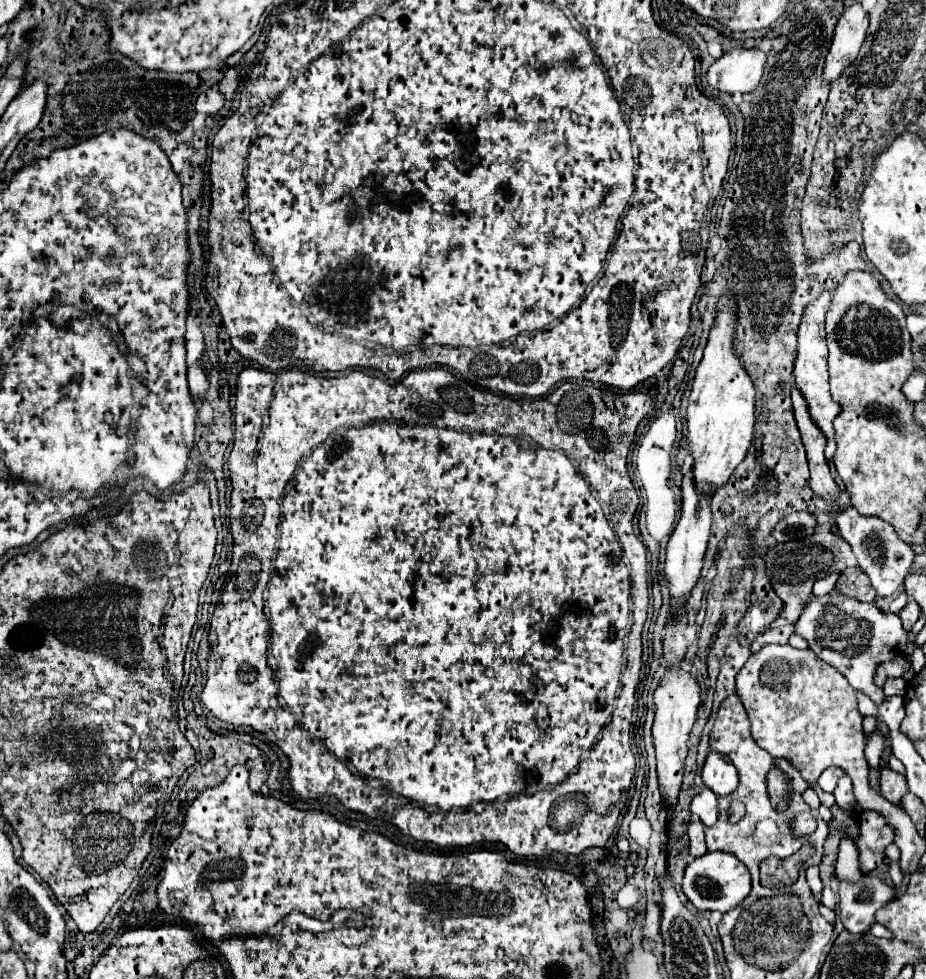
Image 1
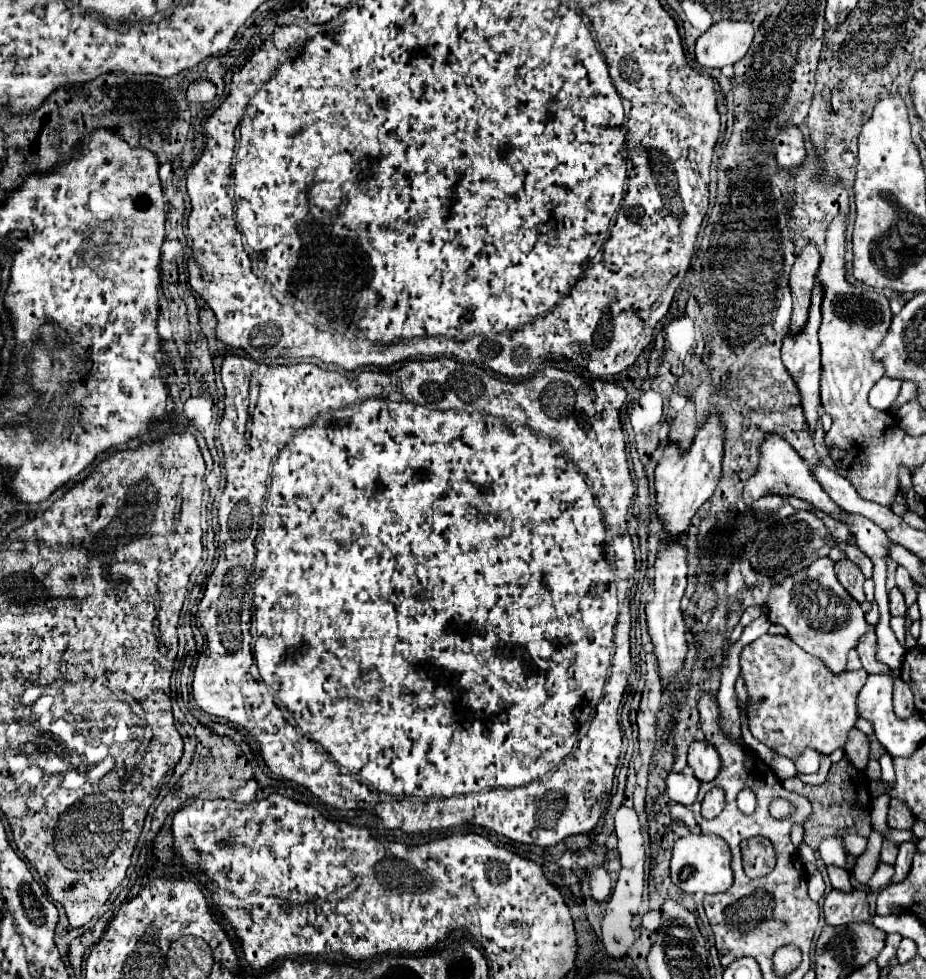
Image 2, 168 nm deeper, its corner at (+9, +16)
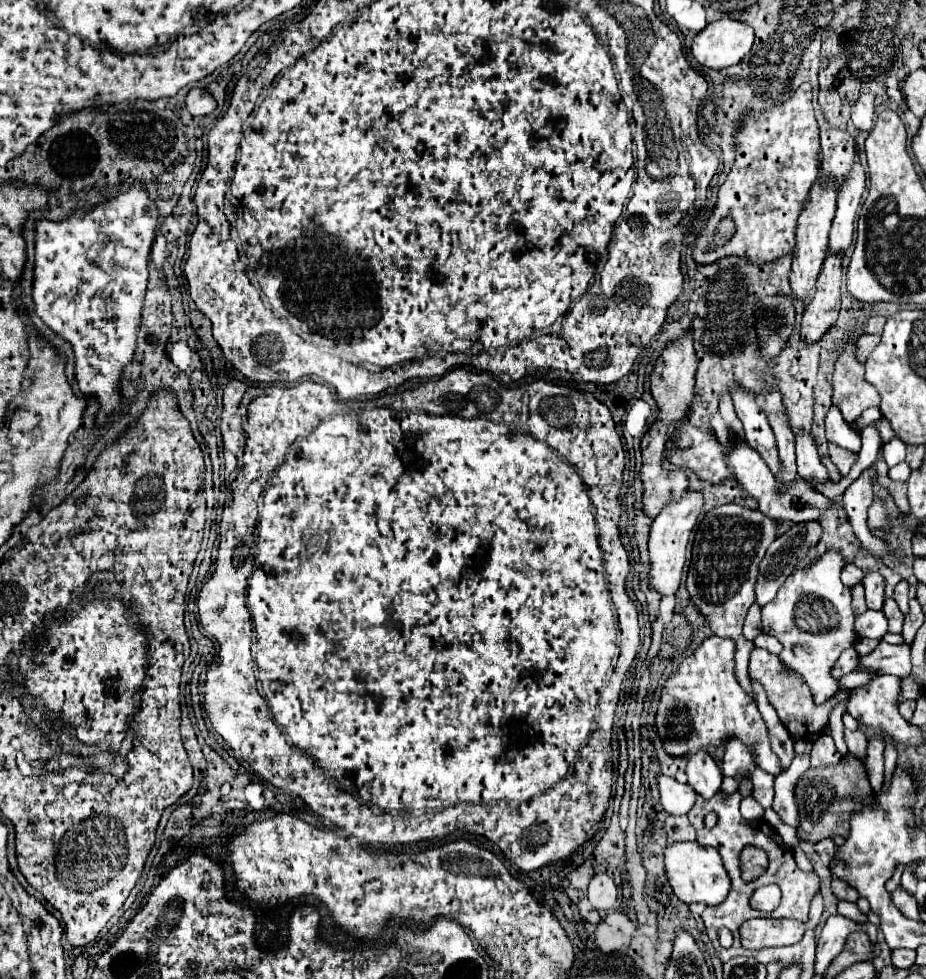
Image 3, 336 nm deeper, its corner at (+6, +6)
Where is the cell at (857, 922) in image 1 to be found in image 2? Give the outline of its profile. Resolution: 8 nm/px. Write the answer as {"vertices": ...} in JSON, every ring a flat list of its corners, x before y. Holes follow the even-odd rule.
{"vertices":[[832,888,824,898,824,916,826,916,826,924,832,924,832,926,870,920,866,890,842,892]]}

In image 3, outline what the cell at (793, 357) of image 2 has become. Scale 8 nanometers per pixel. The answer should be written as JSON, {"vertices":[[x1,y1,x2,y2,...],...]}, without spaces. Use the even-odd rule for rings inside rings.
{"vertices":[[827,254,823,270,817,278,813,302,807,304,801,322,801,340,813,344,823,338,823,334,837,322,841,294,841,254]]}

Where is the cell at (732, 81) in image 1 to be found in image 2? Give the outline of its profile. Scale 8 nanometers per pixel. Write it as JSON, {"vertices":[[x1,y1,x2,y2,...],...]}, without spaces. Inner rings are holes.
{"vertices":[[720,20,696,40,696,60,706,68,732,66,748,52,754,40,750,22]]}

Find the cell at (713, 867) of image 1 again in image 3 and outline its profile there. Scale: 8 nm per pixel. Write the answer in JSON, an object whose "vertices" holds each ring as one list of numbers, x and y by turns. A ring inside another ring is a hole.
{"vertices":[[673,842,665,848,665,874,673,888,673,894,685,902,703,902,703,904,719,904,727,898,731,884,727,878,727,870,723,868,723,862,719,858,719,852,715,848,699,846,697,842]]}

